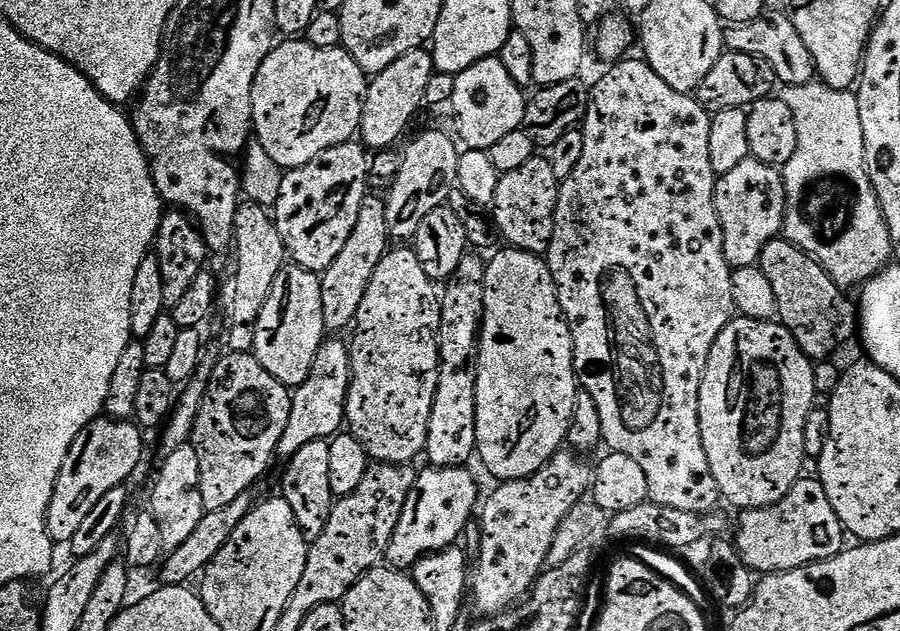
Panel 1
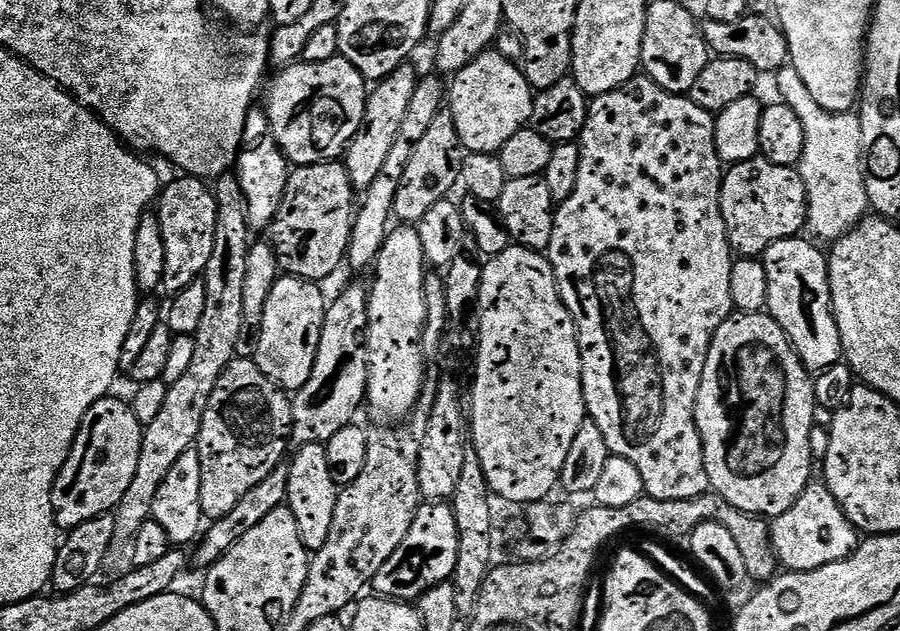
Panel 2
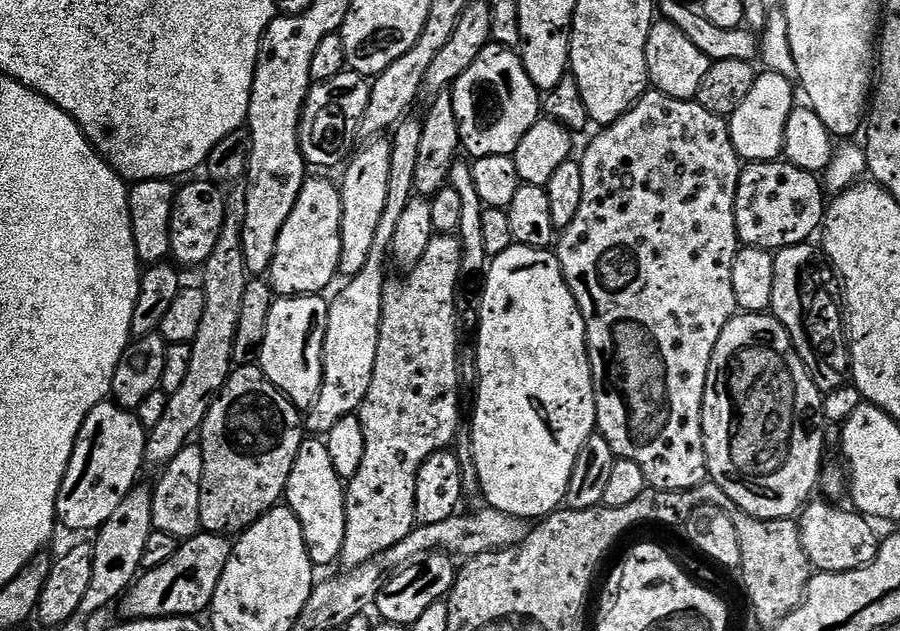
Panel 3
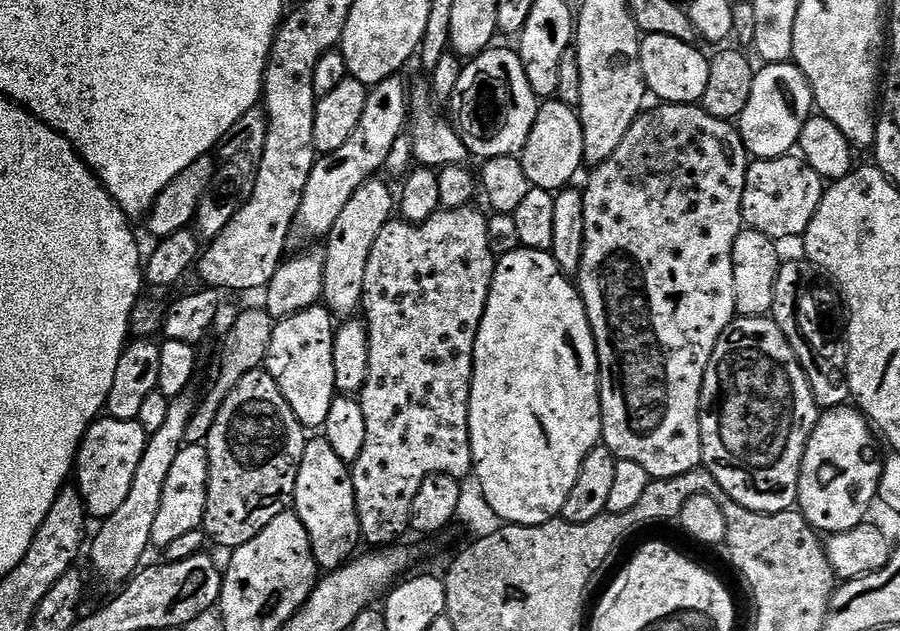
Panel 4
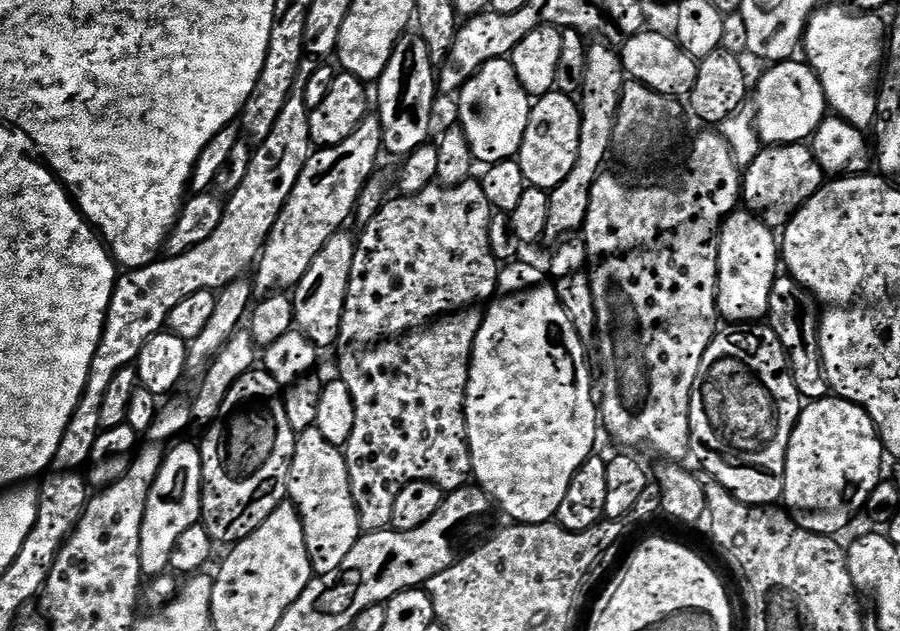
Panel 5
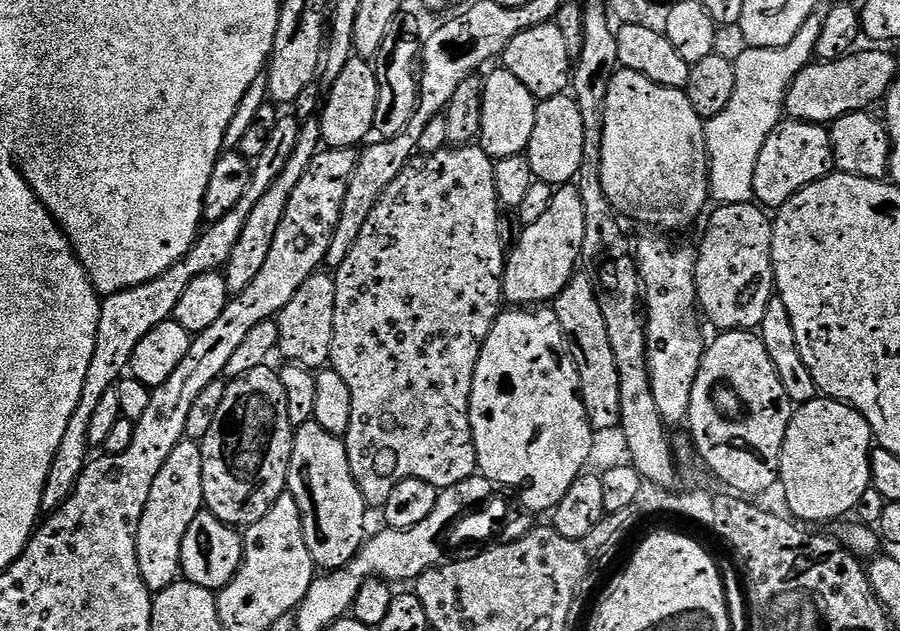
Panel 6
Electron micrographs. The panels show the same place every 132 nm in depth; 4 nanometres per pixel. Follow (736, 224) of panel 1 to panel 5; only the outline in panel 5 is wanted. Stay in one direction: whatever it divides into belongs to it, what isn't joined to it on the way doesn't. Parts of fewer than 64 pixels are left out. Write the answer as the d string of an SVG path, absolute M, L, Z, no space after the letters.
M807 143L764 146L743 173L742 200L747 211L759 216L769 228L780 230L824 183L824 167Z

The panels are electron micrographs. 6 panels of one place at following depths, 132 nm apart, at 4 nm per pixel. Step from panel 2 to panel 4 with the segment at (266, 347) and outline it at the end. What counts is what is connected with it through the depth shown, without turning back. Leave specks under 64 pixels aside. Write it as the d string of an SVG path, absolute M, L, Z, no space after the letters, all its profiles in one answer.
M319 304L277 321L270 340L265 371L274 378L294 416L306 430L323 427L338 392L333 364L334 333L332 314Z

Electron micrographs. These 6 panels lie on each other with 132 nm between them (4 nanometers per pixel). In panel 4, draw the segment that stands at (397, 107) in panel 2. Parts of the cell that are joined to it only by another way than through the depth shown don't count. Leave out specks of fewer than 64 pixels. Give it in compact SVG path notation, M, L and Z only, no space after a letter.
M373 178L365 181L354 190L354 196L346 202L338 222L330 229L326 237L328 245L322 248L324 253L324 294L323 303L333 317L348 318L361 307L364 298L364 279L366 262L370 262L370 250L378 234L394 216L394 192Z

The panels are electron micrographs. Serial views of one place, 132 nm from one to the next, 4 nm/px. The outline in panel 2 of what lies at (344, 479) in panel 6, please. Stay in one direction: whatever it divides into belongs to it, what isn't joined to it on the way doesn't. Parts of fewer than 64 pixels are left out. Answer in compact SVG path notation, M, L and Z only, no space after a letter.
M323 443L297 447L290 460L286 504L292 509L294 518L298 522L300 537L309 553L315 554L320 548L326 546L334 522L337 499L338 485L335 478L332 477L327 447Z

